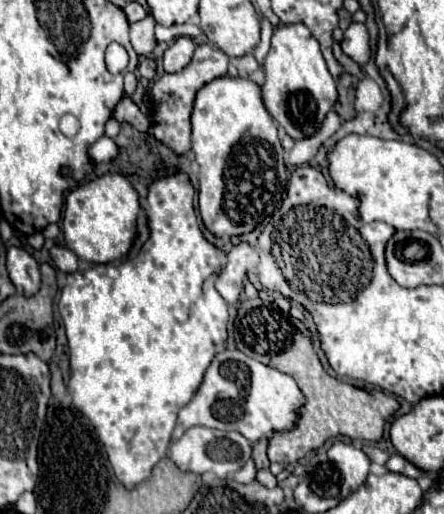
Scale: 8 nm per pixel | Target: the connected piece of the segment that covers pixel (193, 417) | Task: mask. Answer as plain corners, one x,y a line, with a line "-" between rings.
223,350
213,358
193,400
179,412
177,426
173,430
173,442
179,440
191,426
235,430
249,442
257,442
263,436
269,436
269,432
275,434
295,430
303,404
305,396
289,374
269,368
245,356
241,350

